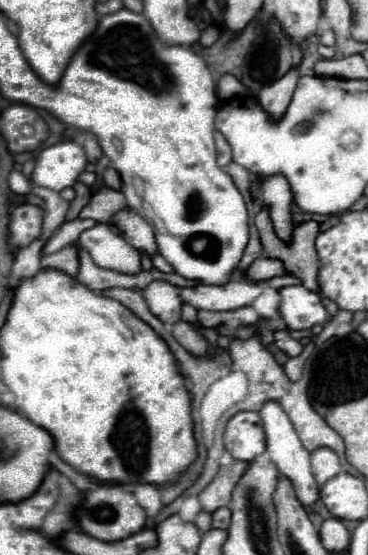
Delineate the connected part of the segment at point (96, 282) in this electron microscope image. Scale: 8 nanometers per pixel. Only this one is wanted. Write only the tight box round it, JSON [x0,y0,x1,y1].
[74,243,198,291]

